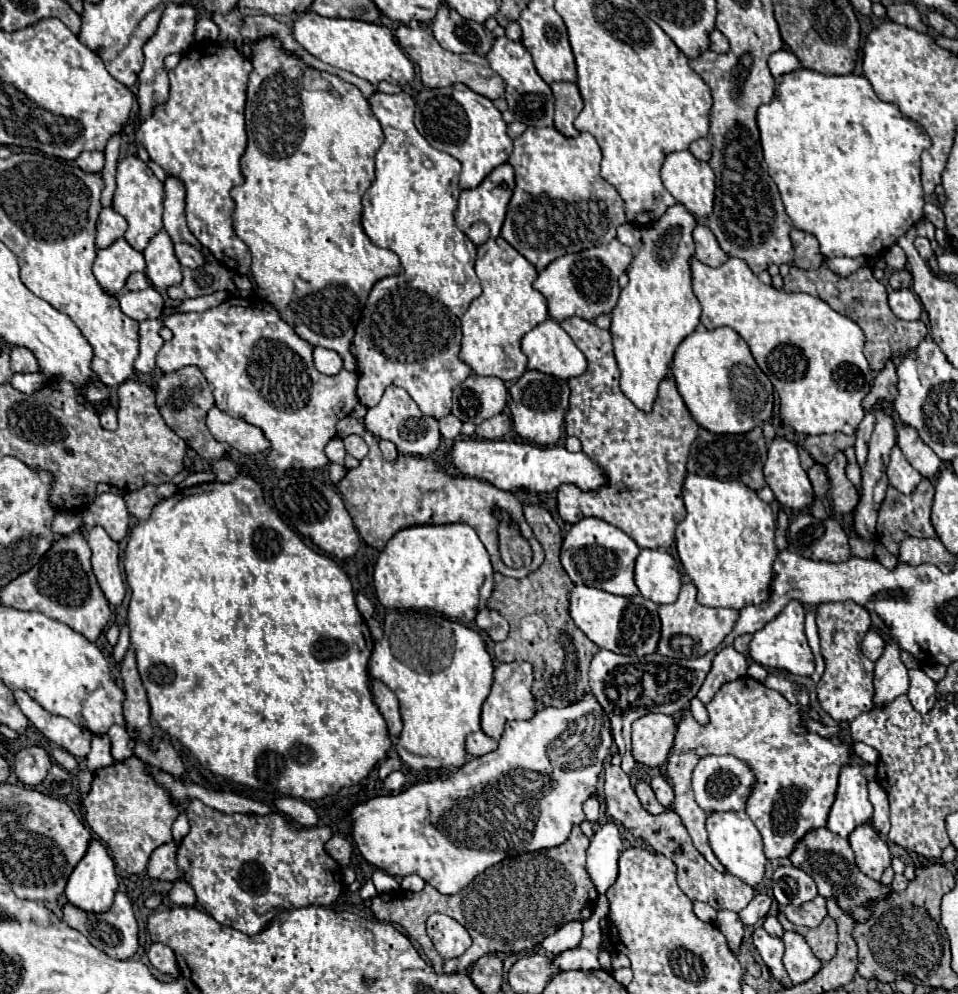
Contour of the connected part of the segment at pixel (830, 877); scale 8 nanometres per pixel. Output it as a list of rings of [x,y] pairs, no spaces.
[[[826,827],[808,831],[794,847],[794,851],[788,857],[792,861],[794,867],[800,867],[802,871],[806,871],[818,885],[818,891],[822,897],[838,897],[838,905],[846,911],[852,913],[852,917],[856,921],[866,921],[868,917],[868,909],[864,907],[864,903],[868,899],[880,899],[886,897],[890,893],[888,887],[880,885],[878,881],[866,877],[864,873],[860,873],[860,869],[854,863],[854,853],[850,849],[848,839],[842,839],[840,835],[834,835],[832,831],[828,831]]]

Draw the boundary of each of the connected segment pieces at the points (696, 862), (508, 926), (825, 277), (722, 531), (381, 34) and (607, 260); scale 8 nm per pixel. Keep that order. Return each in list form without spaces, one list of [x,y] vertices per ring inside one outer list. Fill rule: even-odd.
[[[606,765],[604,769],[604,797],[606,797],[606,817],[614,819],[626,833],[630,833],[634,839],[642,841],[650,851],[666,855],[674,865],[678,867],[678,885],[680,889],[692,899],[692,901],[704,901],[712,905],[714,909],[730,909],[730,911],[742,911],[750,899],[754,897],[754,891],[750,885],[742,883],[734,875],[724,875],[714,871],[698,851],[694,851],[694,843],[690,843],[690,835],[686,835],[686,827],[678,823],[678,815],[674,811],[666,809],[662,815],[650,815],[640,805],[640,799],[636,797],[628,773],[622,771],[620,765]]]
[[[574,827],[570,837],[552,849],[542,849],[536,853],[524,853],[520,857],[504,859],[494,867],[478,875],[468,887],[458,895],[442,895],[432,885],[426,885],[420,893],[396,891],[376,895],[370,901],[370,909],[378,921],[398,923],[406,933],[416,939],[426,957],[432,961],[436,973],[454,973],[458,969],[468,969],[476,959],[488,951],[500,953],[522,953],[538,947],[542,939],[550,937],[558,927],[570,921],[586,921],[596,905],[596,887],[586,871],[586,851],[588,837]],[[432,913],[446,913],[458,923],[466,925],[472,935],[472,947],[458,957],[458,961],[448,961],[440,957],[432,941],[426,935],[426,919]]]
[[[822,259],[820,267],[814,269],[814,271],[806,271],[806,269],[800,269],[800,267],[792,265],[788,277],[784,277],[784,289],[782,291],[788,291],[788,293],[798,293],[800,291],[800,293],[814,295],[814,297],[826,301],[834,311],[838,311],[838,313],[854,319],[862,327],[862,331],[866,335],[864,355],[866,355],[866,359],[870,363],[870,369],[876,371],[876,373],[880,369],[884,369],[886,359],[896,359],[898,355],[906,355],[928,333],[928,329],[926,329],[926,325],[922,321],[904,321],[904,319],[898,319],[890,311],[886,289],[872,275],[870,267],[860,267],[852,275],[840,277],[840,275],[836,275],[828,267],[826,259]]]
[[[694,473],[686,475],[682,497],[688,515],[676,527],[676,547],[686,575],[698,589],[698,603],[734,609],[762,603],[768,597],[772,563],[778,555],[772,507],[744,483]]]
[[[306,11],[294,23],[292,35],[310,55],[318,57],[320,61],[332,67],[346,69],[370,81],[372,85],[378,85],[380,81],[388,81],[392,85],[404,87],[416,75],[414,63],[400,49],[400,45],[394,39],[394,33],[382,23],[368,23],[360,19],[328,19],[312,11]]]
[[[618,239],[608,245],[592,247],[580,253],[570,253],[554,259],[546,269],[542,269],[534,281],[534,289],[546,297],[548,313],[552,319],[562,321],[566,317],[578,315],[592,321],[600,313],[610,313],[618,303],[618,277],[626,273],[632,261],[632,249]]]

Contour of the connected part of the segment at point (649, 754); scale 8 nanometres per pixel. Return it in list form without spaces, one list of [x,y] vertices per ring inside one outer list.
[[[648,713],[632,723],[632,757],[634,761],[660,767],[666,763],[668,753],[674,745],[676,721],[670,715]]]

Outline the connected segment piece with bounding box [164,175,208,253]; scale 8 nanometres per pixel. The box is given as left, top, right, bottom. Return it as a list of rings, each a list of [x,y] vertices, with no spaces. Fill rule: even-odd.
[[[166,175],[166,181],[164,181],[164,229],[170,233],[174,243],[192,243],[192,245],[200,247],[204,253],[208,253],[208,249],[204,249],[196,241],[196,237],[190,233],[190,229],[186,225],[184,207],[186,207],[186,187],[182,187],[182,179],[178,179],[176,175]]]

